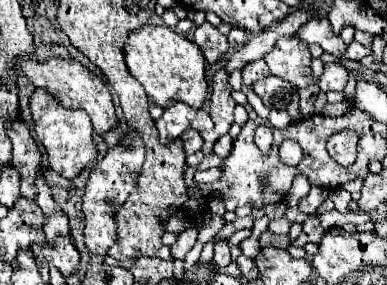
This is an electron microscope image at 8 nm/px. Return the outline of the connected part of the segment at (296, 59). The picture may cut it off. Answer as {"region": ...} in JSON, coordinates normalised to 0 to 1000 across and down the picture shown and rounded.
{"region":[[[734,123],[713,144],[713,165],[682,193],[698,256],[739,277],[770,312],[786,312],[806,291],[806,242],[801,242],[801,172],[780,137],[765,123]]]}

